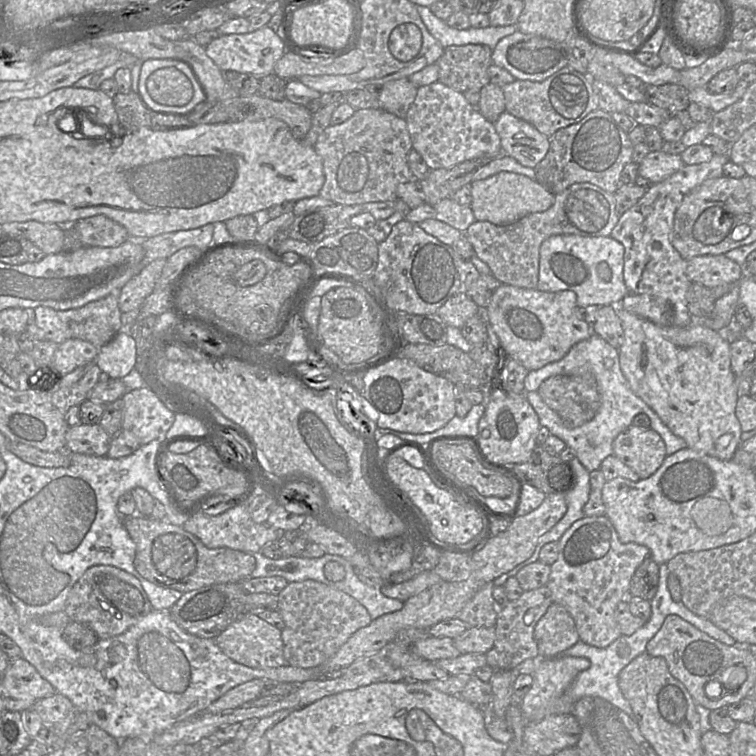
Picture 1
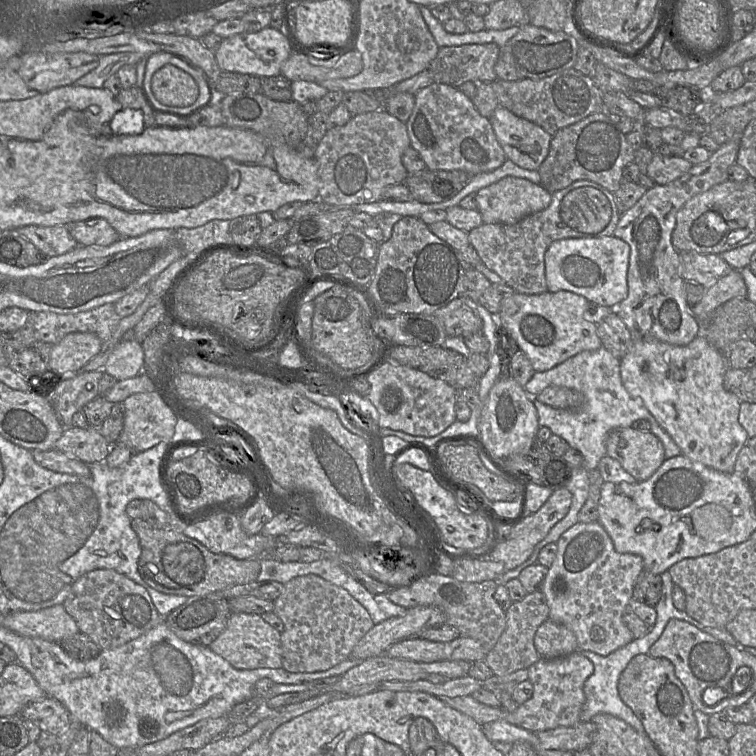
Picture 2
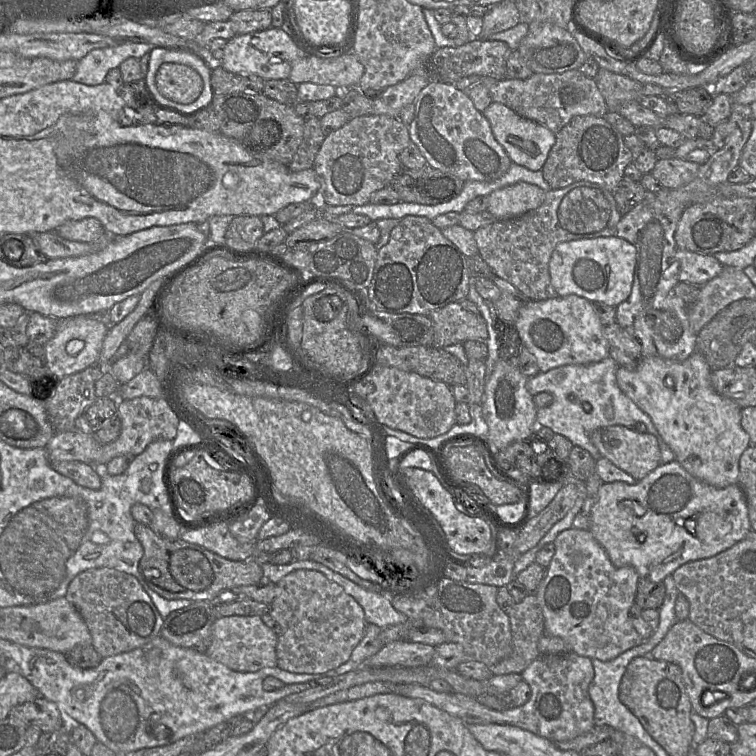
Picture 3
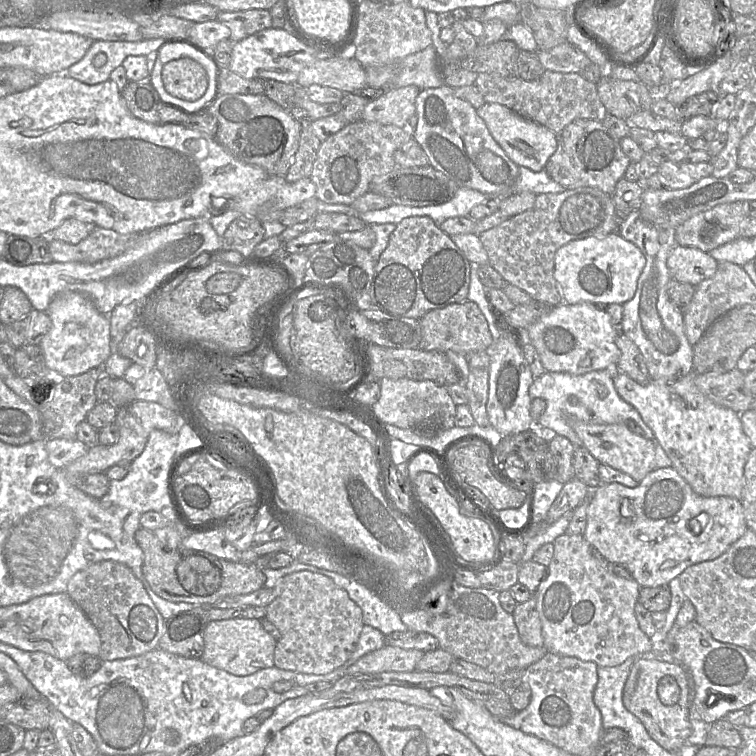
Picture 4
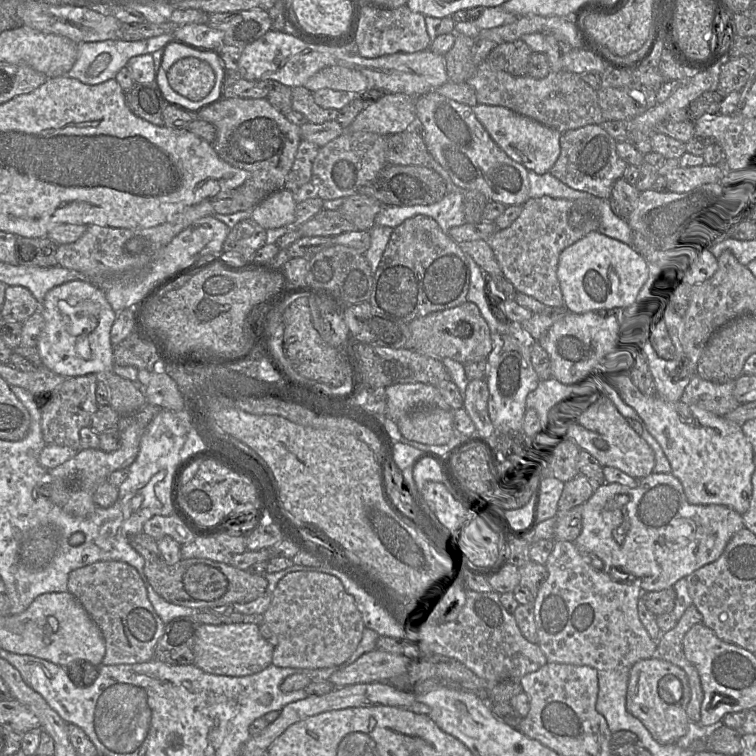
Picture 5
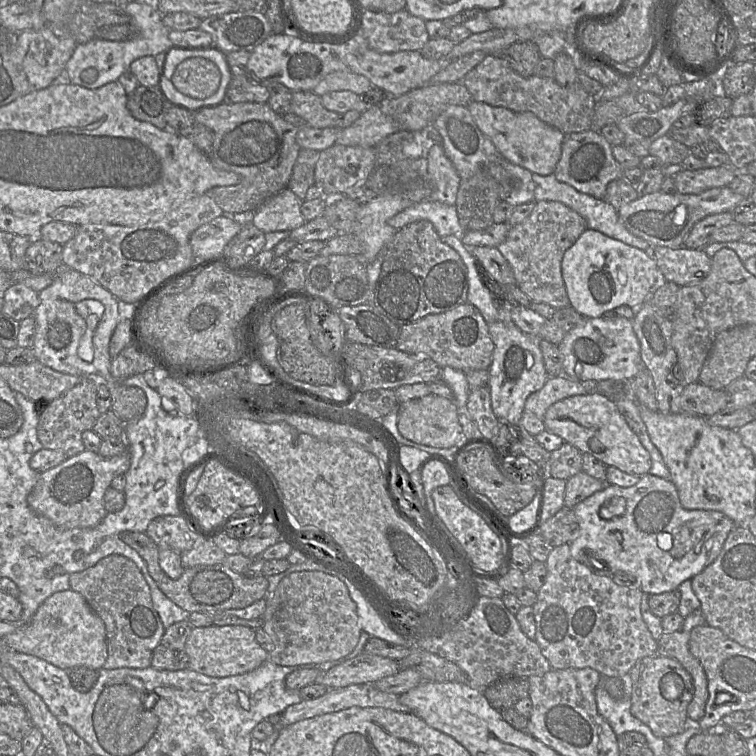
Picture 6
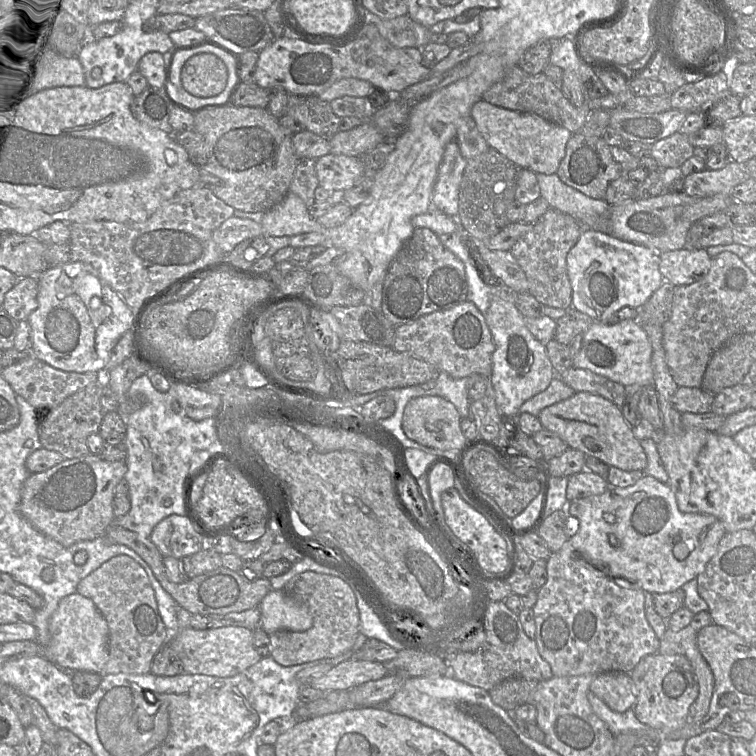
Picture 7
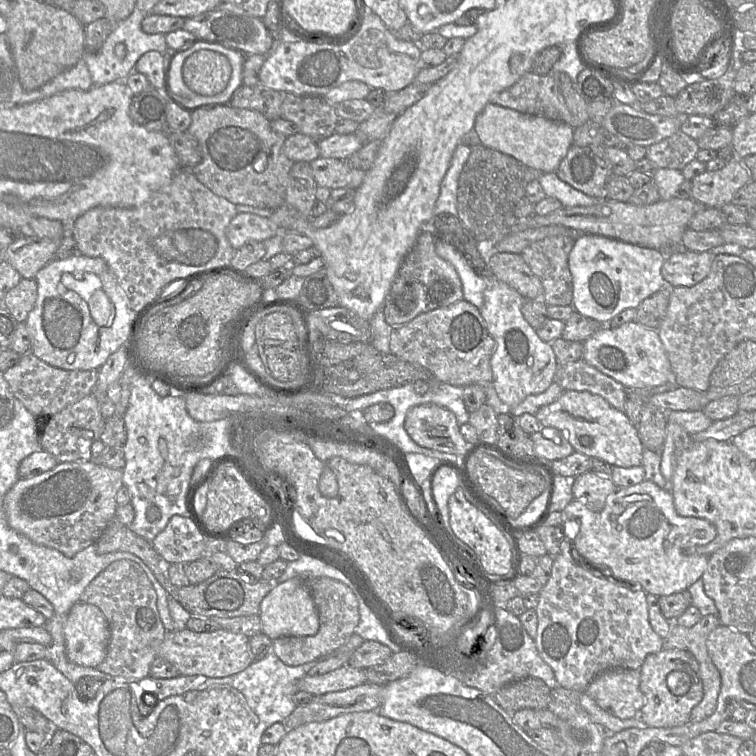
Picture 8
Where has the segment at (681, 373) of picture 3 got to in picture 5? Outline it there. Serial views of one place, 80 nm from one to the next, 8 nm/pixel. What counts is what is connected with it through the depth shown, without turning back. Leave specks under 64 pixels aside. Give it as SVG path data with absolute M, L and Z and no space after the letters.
M624 376L606 380L610 380L612 391L621 401L637 412L659 443L670 463L671 473L681 482L690 504L724 505L740 515L749 509L755 453L741 425L680 400L669 402L657 395L643 395Z

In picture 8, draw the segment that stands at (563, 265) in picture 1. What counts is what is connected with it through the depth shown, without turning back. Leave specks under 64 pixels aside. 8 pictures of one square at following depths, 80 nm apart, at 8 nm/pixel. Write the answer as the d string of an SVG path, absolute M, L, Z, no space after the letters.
M579 235L568 257L573 309L601 324L608 324L627 308L636 309L646 298L666 287L661 272L666 256L654 248L601 235Z

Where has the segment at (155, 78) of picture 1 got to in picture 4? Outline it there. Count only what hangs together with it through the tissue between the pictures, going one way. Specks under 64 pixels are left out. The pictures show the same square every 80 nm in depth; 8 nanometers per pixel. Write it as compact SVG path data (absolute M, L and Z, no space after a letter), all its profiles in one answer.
M190 58L167 62L162 68L161 77L166 92L186 102L199 100L208 88L205 69Z

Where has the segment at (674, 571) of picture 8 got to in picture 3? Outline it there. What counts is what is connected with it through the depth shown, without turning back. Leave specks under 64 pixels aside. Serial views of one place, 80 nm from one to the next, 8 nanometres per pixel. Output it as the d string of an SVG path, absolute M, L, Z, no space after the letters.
M673 460L660 464L634 485L602 483L591 510L589 531L616 567L633 567L641 578L663 581L681 565L713 557L751 530L741 486L717 488L701 482Z

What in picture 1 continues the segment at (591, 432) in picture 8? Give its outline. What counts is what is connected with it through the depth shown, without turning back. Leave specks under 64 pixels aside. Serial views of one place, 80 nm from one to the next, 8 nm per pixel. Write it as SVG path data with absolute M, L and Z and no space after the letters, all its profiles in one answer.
M629 426L613 441L613 454L636 472L640 479L653 475L666 458L666 445L651 428Z

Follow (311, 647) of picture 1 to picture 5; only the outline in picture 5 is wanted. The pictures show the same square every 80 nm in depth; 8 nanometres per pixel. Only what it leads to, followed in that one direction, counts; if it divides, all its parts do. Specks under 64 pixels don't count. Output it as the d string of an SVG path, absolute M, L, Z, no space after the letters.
M297 571L276 585L264 623L277 637L272 664L280 668L328 668L345 662L356 650L365 629L354 598L330 574Z

